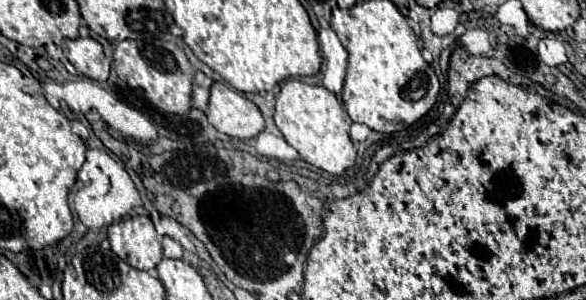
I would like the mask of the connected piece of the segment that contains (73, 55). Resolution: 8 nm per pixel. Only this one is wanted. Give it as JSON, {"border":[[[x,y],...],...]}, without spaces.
{"border":[[[91,37],[65,39],[61,43],[63,55],[75,67],[77,75],[85,75],[95,81],[107,81],[109,77],[109,61],[103,55],[103,47]]]}

